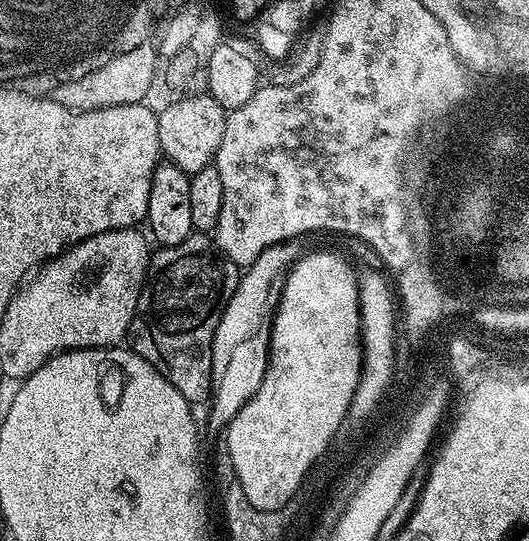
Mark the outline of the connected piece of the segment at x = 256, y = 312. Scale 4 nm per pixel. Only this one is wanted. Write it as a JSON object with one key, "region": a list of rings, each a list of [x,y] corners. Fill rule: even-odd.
{"region":[[[299,239],[283,240],[281,244],[275,244],[266,250],[262,250],[262,254],[258,254],[255,262],[241,273],[237,288],[222,314],[222,320],[219,322],[219,326],[215,328],[214,342],[211,343],[213,377],[220,376],[226,370],[232,351],[244,340],[260,330],[264,321],[269,319],[270,309],[274,304],[272,287],[276,283],[277,287],[285,279],[286,273],[291,269],[292,265],[300,259],[302,255],[300,243]]]}

